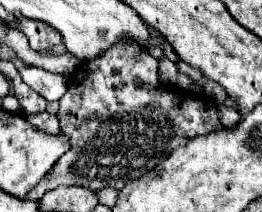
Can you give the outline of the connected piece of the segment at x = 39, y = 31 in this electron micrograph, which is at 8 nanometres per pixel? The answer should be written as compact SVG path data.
M17 16L17 26L29 40L29 46L35 52L49 52L53 46L61 44L61 36L57 36L57 32L53 32L53 28L49 28L47 24L37 24L35 20L25 20L23 16Z

